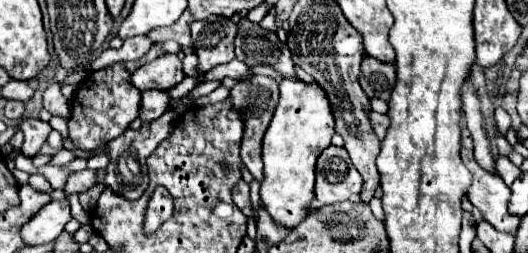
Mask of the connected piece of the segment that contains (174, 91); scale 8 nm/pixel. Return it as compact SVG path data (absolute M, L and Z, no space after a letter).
M186 76L182 83L165 92L168 93L168 96L173 100L180 99L184 97L189 91L191 91L196 86L196 84L196 79Z

